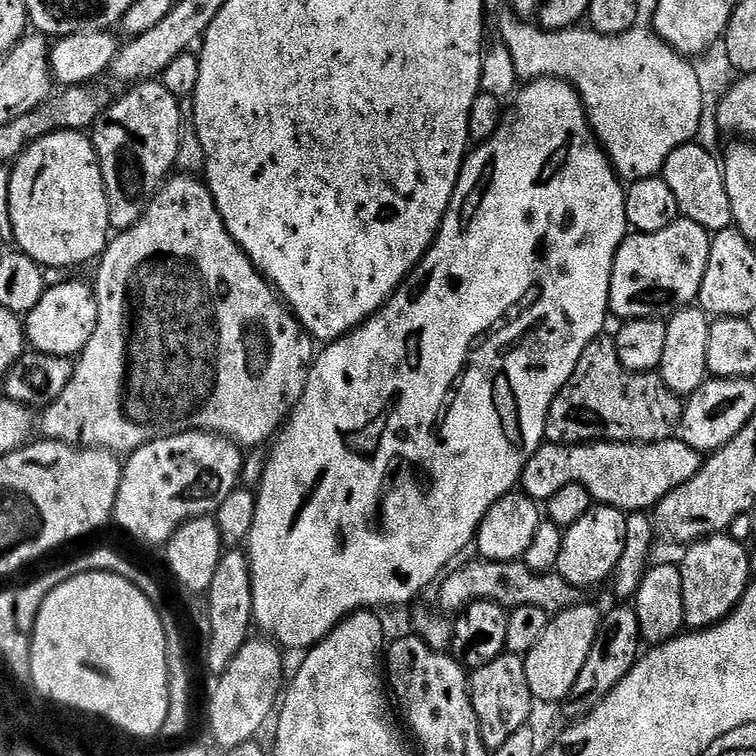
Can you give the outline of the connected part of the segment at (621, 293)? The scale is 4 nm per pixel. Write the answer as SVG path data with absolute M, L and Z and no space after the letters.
M683 218L675 220L666 230L657 232L636 232L625 236L616 251L614 266L610 274L610 298L608 306L617 321L641 320L647 316L667 318L677 308L686 308L697 303L702 286L702 278L706 274L706 262L710 262L710 246L712 236L698 222L690 222Z

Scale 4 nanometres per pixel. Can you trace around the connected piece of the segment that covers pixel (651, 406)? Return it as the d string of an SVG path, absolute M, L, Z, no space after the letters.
M601 334L582 350L574 374L561 386L548 411L544 439L550 444L657 444L680 427L681 397L670 391L659 371L631 372L618 358L615 339Z

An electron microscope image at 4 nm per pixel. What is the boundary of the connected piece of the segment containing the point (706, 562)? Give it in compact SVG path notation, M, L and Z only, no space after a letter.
M731 534L706 536L703 540L695 540L693 544L683 549L684 557L678 560L682 574L682 606L684 607L684 622L689 629L699 630L714 626L718 621L725 620L736 608L737 602L744 597L750 577L753 575L749 560L749 549L739 544Z

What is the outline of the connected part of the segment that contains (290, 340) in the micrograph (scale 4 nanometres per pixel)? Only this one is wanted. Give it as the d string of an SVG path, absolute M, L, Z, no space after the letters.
M176 174L165 180L159 192L148 201L148 209L140 221L109 239L108 249L98 261L100 269L94 279L98 302L96 329L75 361L70 386L66 386L66 390L62 390L60 397L50 406L51 411L60 412L59 439L85 448L107 448L117 454L131 454L144 444L179 432L215 432L241 446L264 446L284 427L296 409L296 403L302 398L308 381L308 369L312 367L314 359L312 335L281 300L280 293L252 265L252 259L234 242L226 230L224 219L220 217L220 211L216 209L212 191L203 179L198 179L192 174Z

